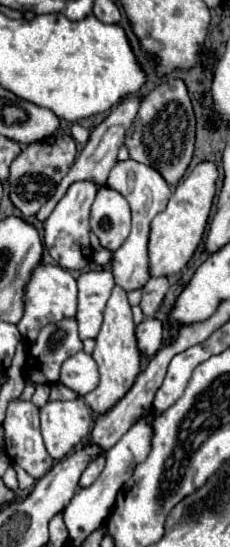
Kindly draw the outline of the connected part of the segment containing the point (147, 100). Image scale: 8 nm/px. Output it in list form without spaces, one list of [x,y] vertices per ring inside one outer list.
[[[172,78],[168,82],[158,84],[148,96],[142,98],[134,126],[126,134],[126,146],[134,160],[156,168],[164,176],[164,180],[170,186],[174,186],[184,176],[192,160],[194,132],[196,132],[196,120],[188,88],[184,80]]]

